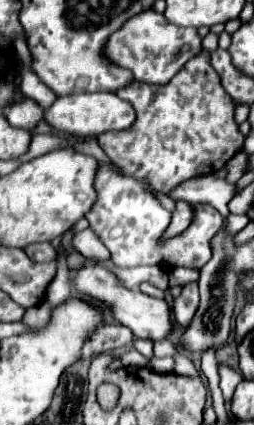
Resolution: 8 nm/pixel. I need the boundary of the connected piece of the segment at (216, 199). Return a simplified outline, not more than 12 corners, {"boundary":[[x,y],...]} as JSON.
{"boundary":[[216,175],[192,177],[168,197],[210,203],[226,217],[238,187]]}

